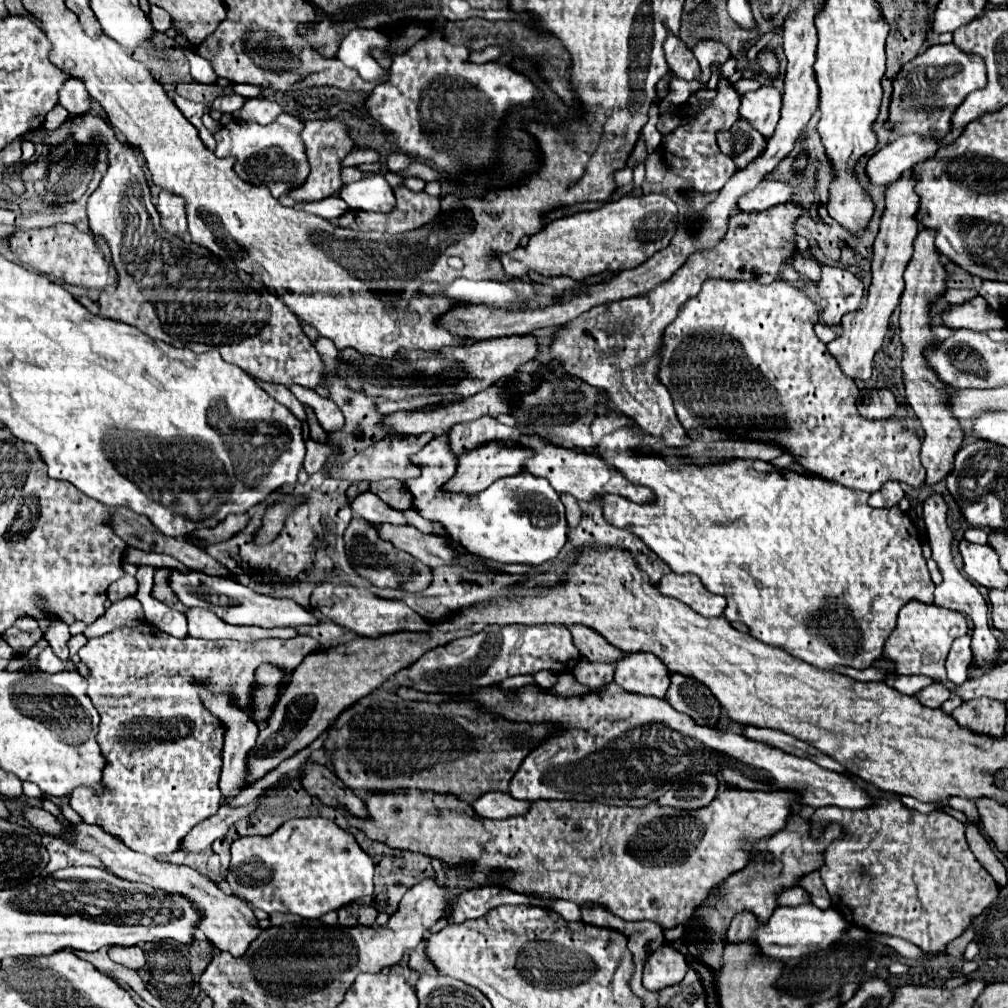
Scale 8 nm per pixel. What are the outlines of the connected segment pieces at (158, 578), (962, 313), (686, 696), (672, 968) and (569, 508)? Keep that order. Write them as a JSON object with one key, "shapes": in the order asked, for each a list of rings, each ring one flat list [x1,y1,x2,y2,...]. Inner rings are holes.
{"shapes":[[[157,569,157,573,155,573,155,585,153,585,151,595,157,601,161,601,167,607,171,607,171,609,177,609,181,613,187,611,187,607,183,607,183,603,179,603,179,599,175,599,175,591,171,591,171,587,167,587,167,569]],[[975,297,965,305,951,305,951,309,943,315,943,321,951,329,971,329,971,331,989,331,989,329,1005,329,1005,315,999,311,989,311,989,305,983,297]],[[671,675,671,687,667,691,667,701,679,713,691,715,695,723,717,727,721,705,703,683,691,677,687,679,683,675]],[[669,945,657,947,643,967,643,987,649,991,661,991,669,985,681,983,687,973,685,955]],[[561,495,561,501,565,505,565,517,567,517,569,529,577,527,579,525,579,519,581,519,581,509,579,509,577,499,571,499,571,495]]]}

